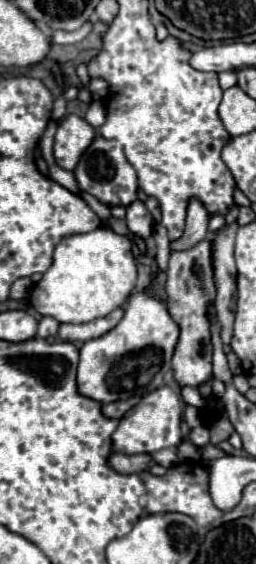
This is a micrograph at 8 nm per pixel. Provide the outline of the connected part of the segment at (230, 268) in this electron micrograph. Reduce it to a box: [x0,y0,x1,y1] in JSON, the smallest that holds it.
[213,224,237,354]

